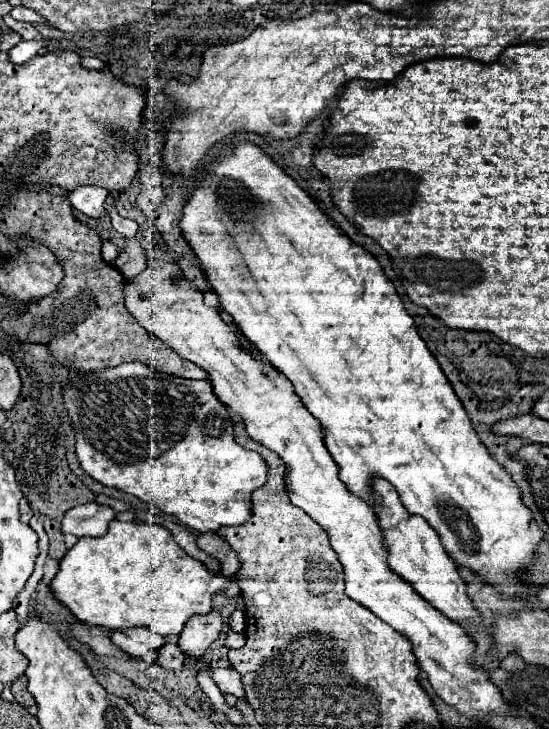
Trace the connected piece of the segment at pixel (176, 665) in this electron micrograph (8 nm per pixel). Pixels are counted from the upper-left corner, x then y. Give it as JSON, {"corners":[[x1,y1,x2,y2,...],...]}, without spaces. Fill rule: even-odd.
{"corners":[[166,643,166,645,160,649,158,663,160,663,164,669,180,669,182,663,184,663,184,653,180,653,178,643]]}

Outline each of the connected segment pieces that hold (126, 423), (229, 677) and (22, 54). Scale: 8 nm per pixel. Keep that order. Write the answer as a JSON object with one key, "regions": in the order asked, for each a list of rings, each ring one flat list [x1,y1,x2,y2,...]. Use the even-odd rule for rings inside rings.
{"regions":[[[122,363,98,373,76,375,64,389,64,405,78,433,76,455,80,467,92,479,136,495,200,533,218,531,224,525,242,525,250,519,250,499,266,483,268,465,256,451,248,451,234,441,234,421,224,403,216,399,212,383,172,377,152,371,144,363]],[[210,667,208,671,212,673,212,679,214,679,214,683,220,687,222,693,232,693,232,695,236,695,238,699,244,697,244,687,242,687,240,675,238,675,232,667,228,667,228,669]],[[20,41,18,45,14,45,10,51,8,51,8,57,14,65,24,65,28,63,34,55,38,55,38,51,46,47,46,41]]]}

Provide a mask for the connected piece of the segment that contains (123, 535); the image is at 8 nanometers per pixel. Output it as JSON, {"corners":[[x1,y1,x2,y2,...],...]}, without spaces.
{"corners":[[110,521,108,533,102,537,82,537,60,561,60,571,50,583,56,599,62,601,78,621,90,625,104,625,108,629,126,627,148,627,154,633,166,637,180,633,184,623,196,613,208,613,212,607,212,595,228,585,238,585,238,577,212,575,204,563,190,557,174,539,172,533,154,523,134,523,134,521]]}

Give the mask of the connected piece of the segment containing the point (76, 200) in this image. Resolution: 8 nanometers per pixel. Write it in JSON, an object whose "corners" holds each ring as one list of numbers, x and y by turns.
{"corners":[[82,185,70,193,70,203,76,211,84,213,86,217,100,219,106,213,104,209,106,197,108,197,106,189,96,187,96,185]]}

